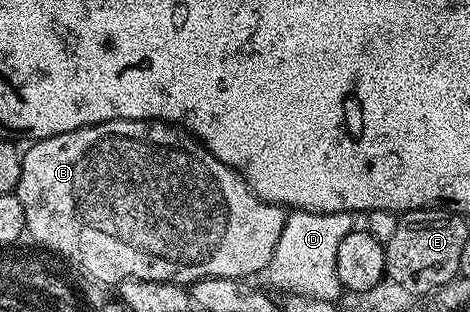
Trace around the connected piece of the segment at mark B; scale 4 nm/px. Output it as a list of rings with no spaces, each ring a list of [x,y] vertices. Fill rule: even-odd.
[[[109,120],[99,124],[89,124],[80,130],[68,130],[68,134],[56,134],[52,138],[35,140],[22,154],[22,169],[18,183],[17,197],[24,210],[26,232],[42,248],[50,252],[59,252],[66,260],[71,260],[83,277],[100,285],[124,283],[126,281],[150,281],[152,283],[189,286],[206,276],[220,278],[254,278],[254,275],[265,273],[272,252],[280,242],[280,232],[284,230],[287,209],[281,204],[268,204],[261,200],[247,186],[245,180],[233,172],[220,158],[216,158],[203,144],[181,127],[167,124],[164,120]]]

